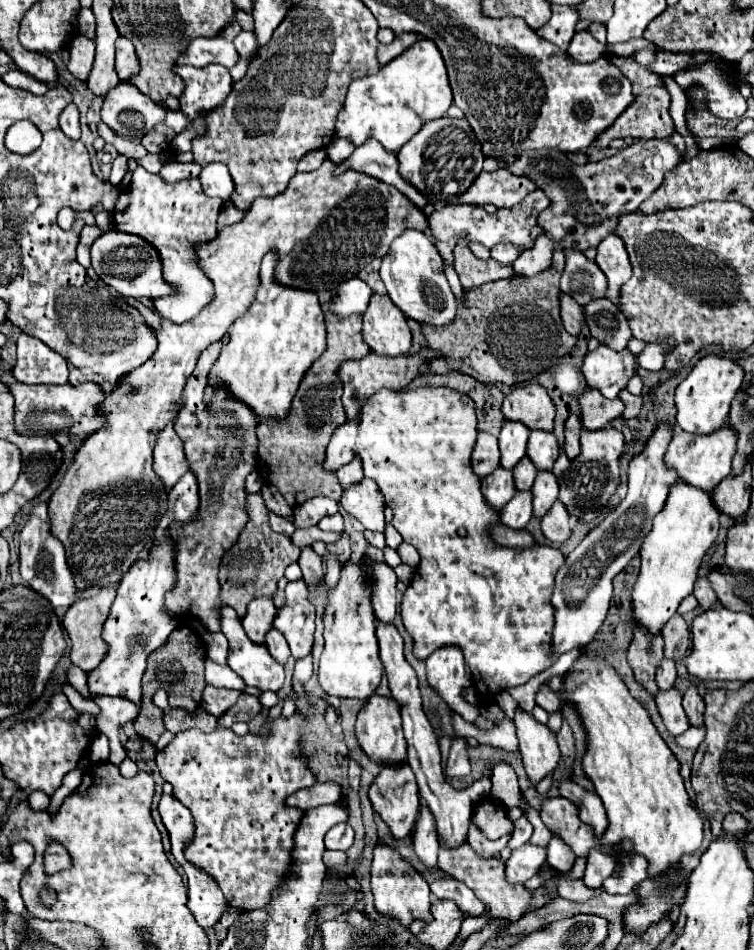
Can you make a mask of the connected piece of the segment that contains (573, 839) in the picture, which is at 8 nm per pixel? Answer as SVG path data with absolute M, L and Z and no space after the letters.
M545 797L541 801L541 819L573 847L577 857L587 857L589 849L597 845L593 829L579 821L577 803L565 797Z

